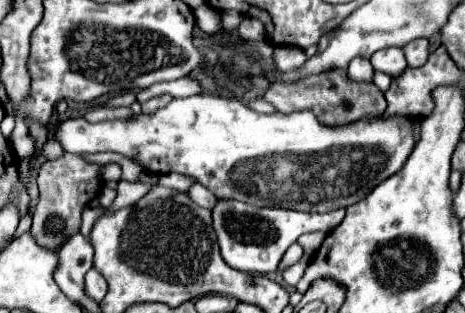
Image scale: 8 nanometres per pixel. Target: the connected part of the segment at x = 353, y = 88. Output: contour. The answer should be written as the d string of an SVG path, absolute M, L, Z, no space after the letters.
M333 70L319 76L309 76L301 84L271 84L271 88L263 96L265 102L273 104L277 112L289 114L299 110L309 110L321 120L325 126L345 126L353 124L363 118L373 118L385 112L385 96L383 92L373 84L355 84L347 80L347 74L343 70Z

